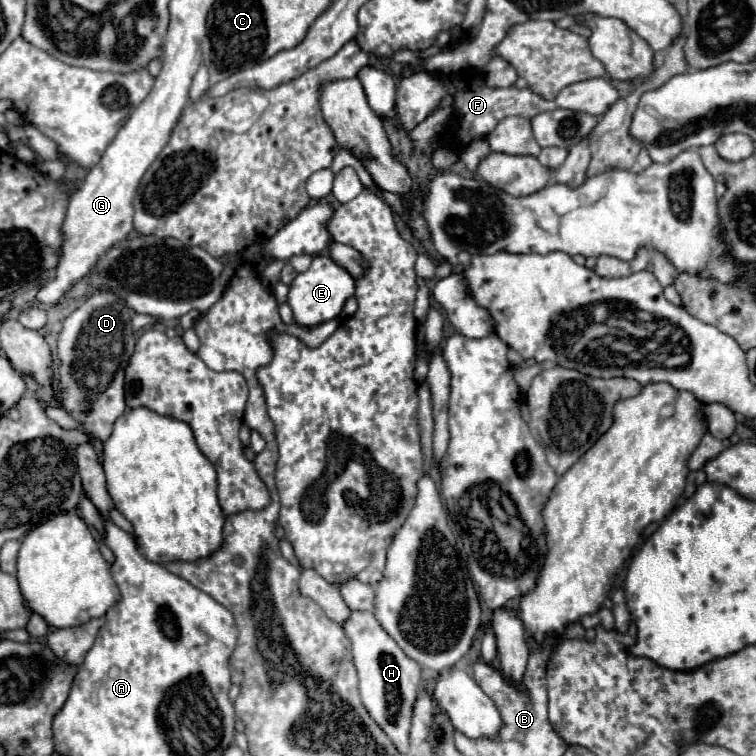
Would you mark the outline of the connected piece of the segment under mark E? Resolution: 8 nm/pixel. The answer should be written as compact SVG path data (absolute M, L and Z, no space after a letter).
M318 254L312 260L312 266L298 274L294 278L294 282L290 284L290 292L288 292L288 304L292 306L294 312L294 320L298 324L322 324L322 320L332 320L338 318L344 302L348 298L352 298L356 292L356 282L350 276L350 272L342 266L338 266L330 256L326 254Z

